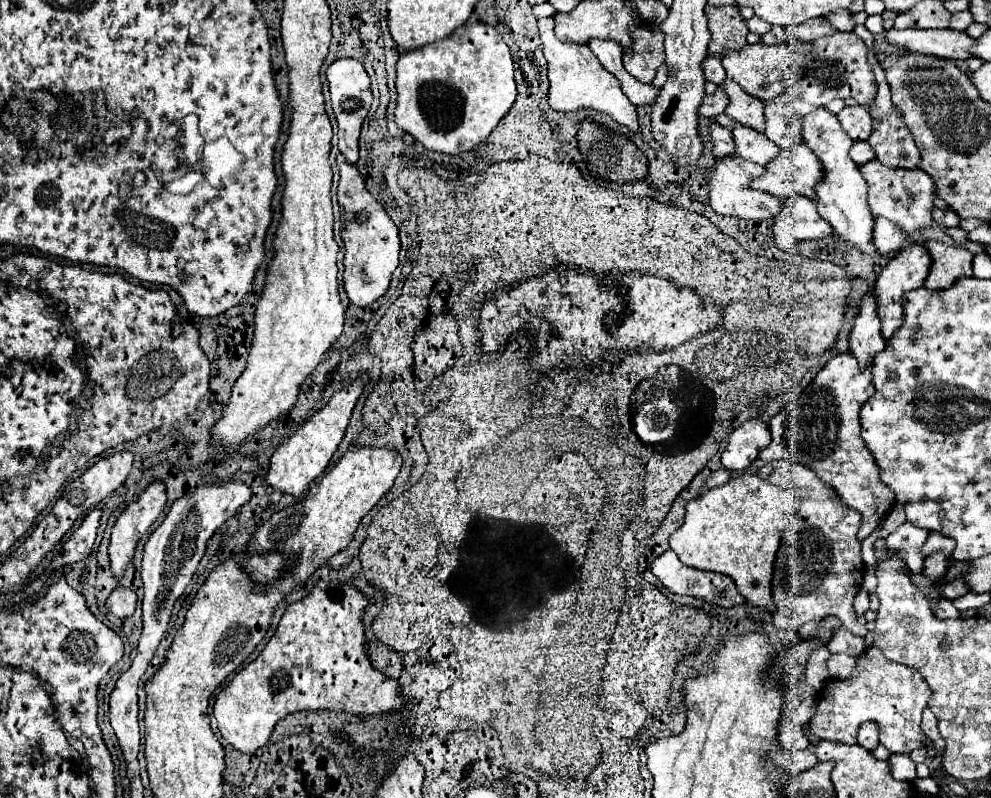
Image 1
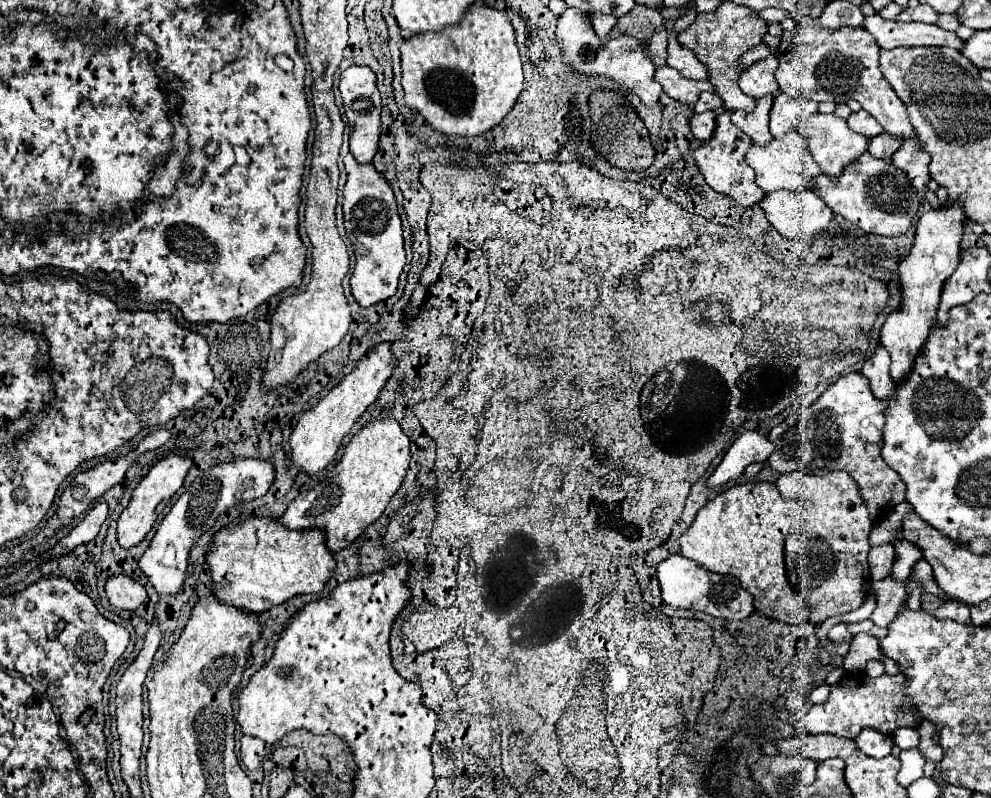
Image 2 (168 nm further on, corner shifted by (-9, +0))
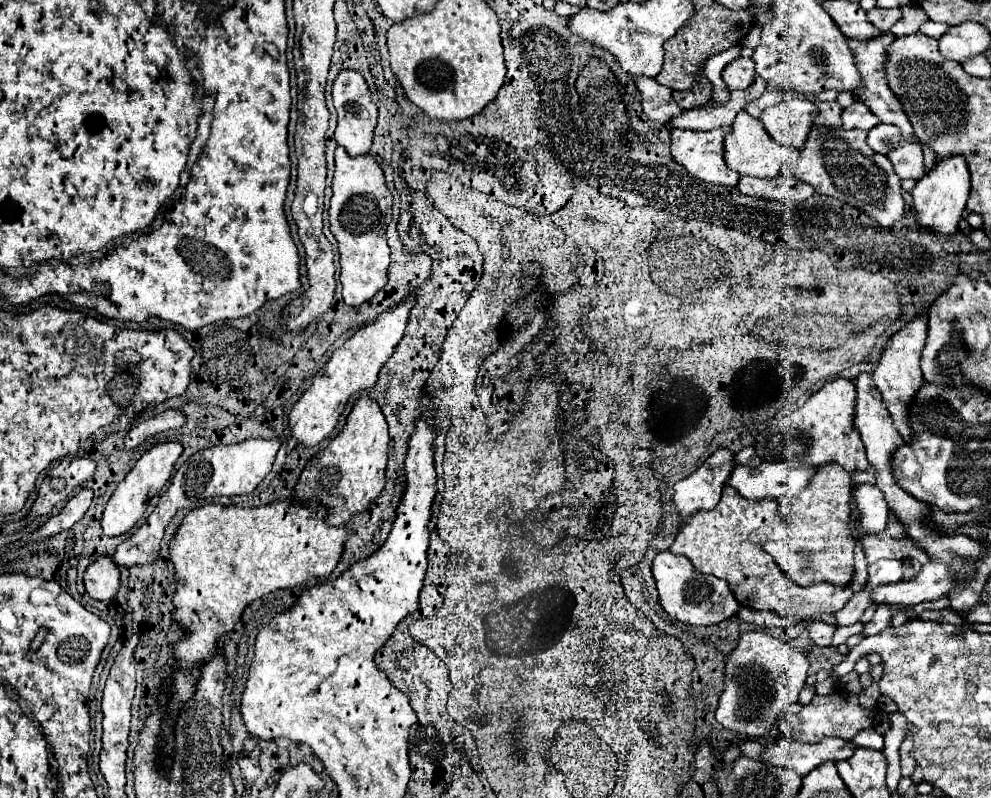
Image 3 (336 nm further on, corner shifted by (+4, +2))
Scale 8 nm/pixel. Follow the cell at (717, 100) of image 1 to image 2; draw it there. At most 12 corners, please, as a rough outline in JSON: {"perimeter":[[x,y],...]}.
{"perimeter":[[701,92],[693,110],[717,110],[723,102],[715,92]]}

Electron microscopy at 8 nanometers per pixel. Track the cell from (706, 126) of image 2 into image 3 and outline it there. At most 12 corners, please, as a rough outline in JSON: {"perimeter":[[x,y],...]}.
{"perimeter":[[636,78],[642,110],[666,126],[684,112],[674,102],[672,88],[656,80]]}

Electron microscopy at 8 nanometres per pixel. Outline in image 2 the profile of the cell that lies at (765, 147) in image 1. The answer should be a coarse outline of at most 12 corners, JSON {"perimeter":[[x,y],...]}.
{"perimeter":[[773,94],[755,100],[753,112],[735,110],[731,120],[753,142],[769,138]]}

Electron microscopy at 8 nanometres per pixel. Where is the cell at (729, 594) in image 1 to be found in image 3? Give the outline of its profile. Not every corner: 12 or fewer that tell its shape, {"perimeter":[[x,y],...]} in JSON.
{"perimeter":[[668,550],[654,558],[660,604],[692,626],[740,604],[724,580]]}

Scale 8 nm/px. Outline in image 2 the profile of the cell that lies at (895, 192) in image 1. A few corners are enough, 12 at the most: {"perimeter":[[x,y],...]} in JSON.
{"perimeter":[[917,134],[893,154],[895,166],[907,172],[917,192],[925,194],[929,154]]}

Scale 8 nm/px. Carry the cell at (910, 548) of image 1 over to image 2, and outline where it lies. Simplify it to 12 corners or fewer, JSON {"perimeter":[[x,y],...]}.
{"perimeter":[[897,540],[891,576],[905,582],[923,556],[909,540]]}

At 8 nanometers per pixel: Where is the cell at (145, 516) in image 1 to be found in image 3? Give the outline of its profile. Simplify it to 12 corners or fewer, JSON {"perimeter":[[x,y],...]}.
{"perimeter":[[180,442],[148,450],[102,514],[106,536],[132,530],[170,480]]}

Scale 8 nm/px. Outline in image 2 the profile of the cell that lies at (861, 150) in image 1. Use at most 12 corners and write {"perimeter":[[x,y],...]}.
{"perimeter":[[883,132],[869,140],[875,158],[891,158],[901,148],[901,138]]}

